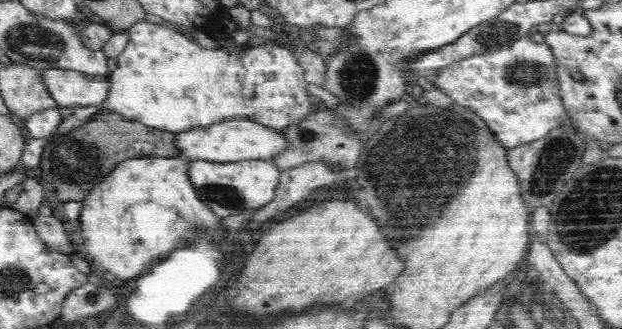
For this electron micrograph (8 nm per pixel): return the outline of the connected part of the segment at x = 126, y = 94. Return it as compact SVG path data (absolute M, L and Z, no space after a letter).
M147 20L135 22L127 32L129 43L117 57L117 69L109 73L111 85L107 99L93 106L74 107L73 113L61 120L53 136L31 138L27 141L21 154L22 170L29 171L39 167L45 146L61 135L89 123L91 117L99 113L119 114L126 120L138 121L151 128L176 134L178 131L205 127L230 119L249 119L269 129L282 131L288 125L300 122L316 111L306 86L306 73L297 64L293 52L285 46L253 47L241 44L207 49L181 32Z

